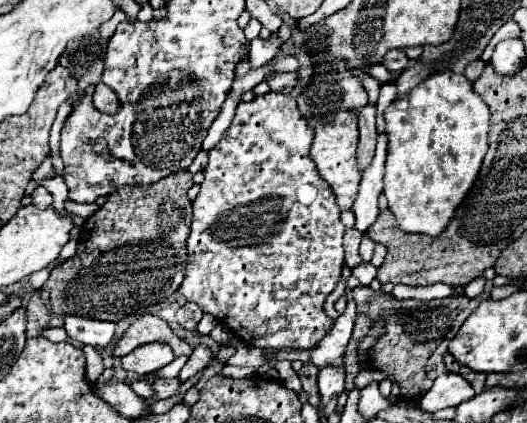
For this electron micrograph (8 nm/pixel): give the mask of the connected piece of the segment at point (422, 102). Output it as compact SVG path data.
M436 73L422 81L422 85L416 85L408 97L398 97L382 115L388 135L388 157L384 173L384 195L388 199L388 207L402 231L436 237L446 229L454 217L456 207L462 203L478 177L482 159L488 149L486 139L490 109L482 97L474 93L472 83L462 73Z

